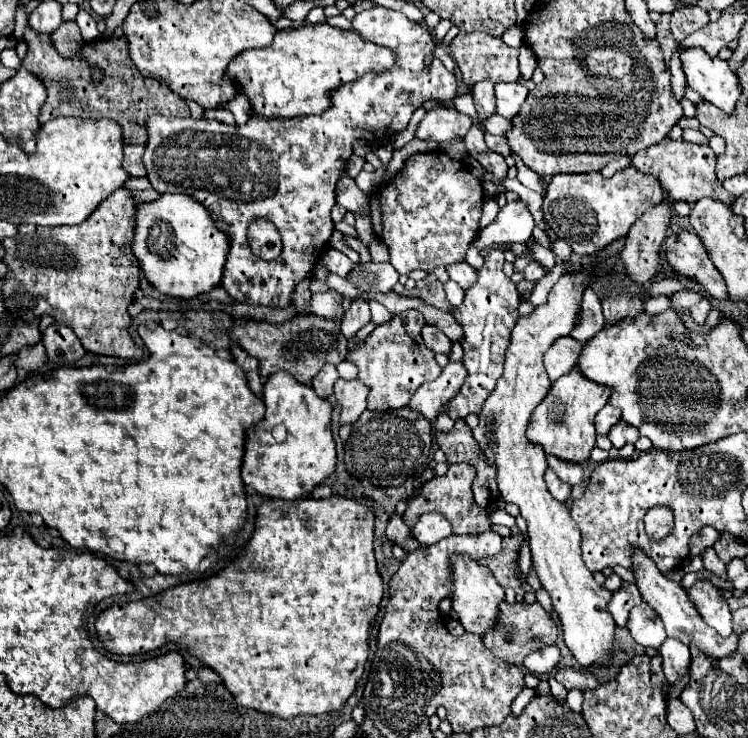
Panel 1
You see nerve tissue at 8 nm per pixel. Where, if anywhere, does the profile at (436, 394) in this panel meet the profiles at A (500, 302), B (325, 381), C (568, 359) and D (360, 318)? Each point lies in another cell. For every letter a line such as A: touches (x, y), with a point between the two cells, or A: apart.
A: touches (464, 381)
B: apart
C: apart
D: apart

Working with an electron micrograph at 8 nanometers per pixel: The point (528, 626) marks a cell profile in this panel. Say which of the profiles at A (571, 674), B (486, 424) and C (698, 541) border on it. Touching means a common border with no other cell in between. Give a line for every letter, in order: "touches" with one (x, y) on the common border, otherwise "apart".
A: apart
B: touches (556, 623)
C: apart

